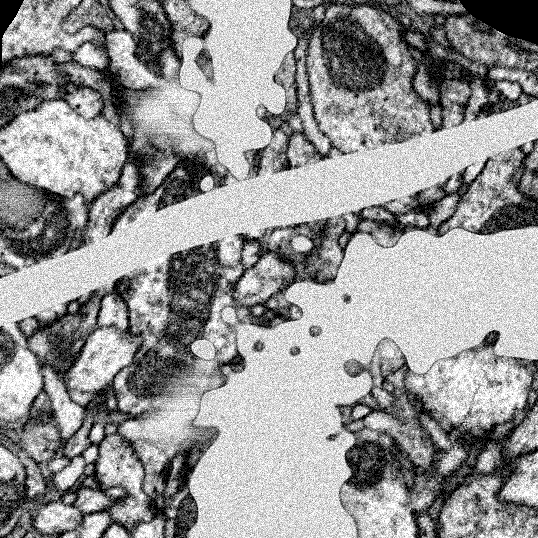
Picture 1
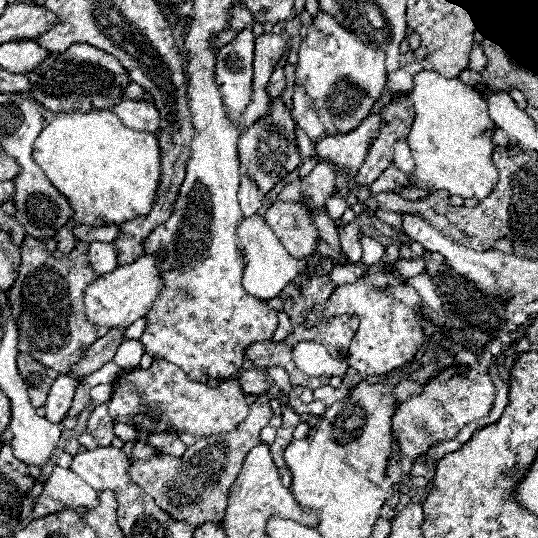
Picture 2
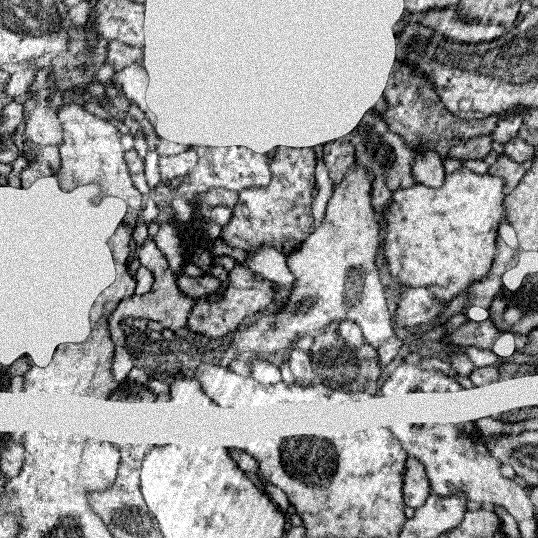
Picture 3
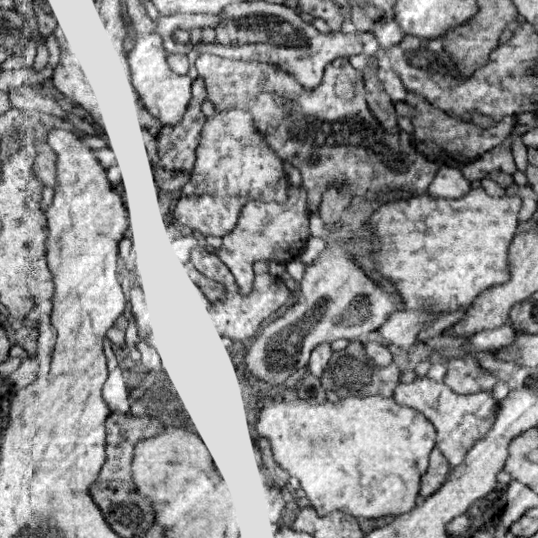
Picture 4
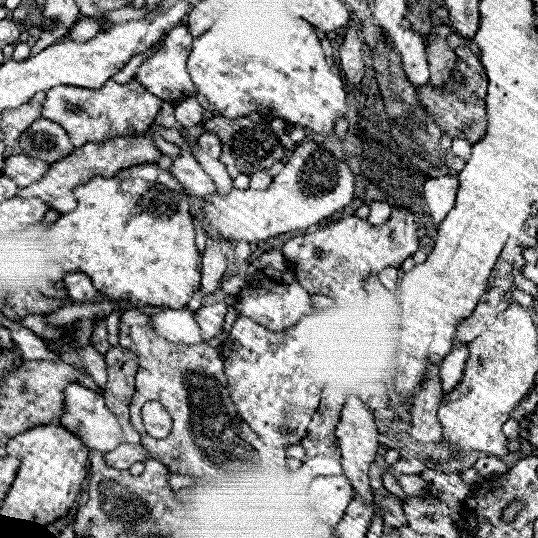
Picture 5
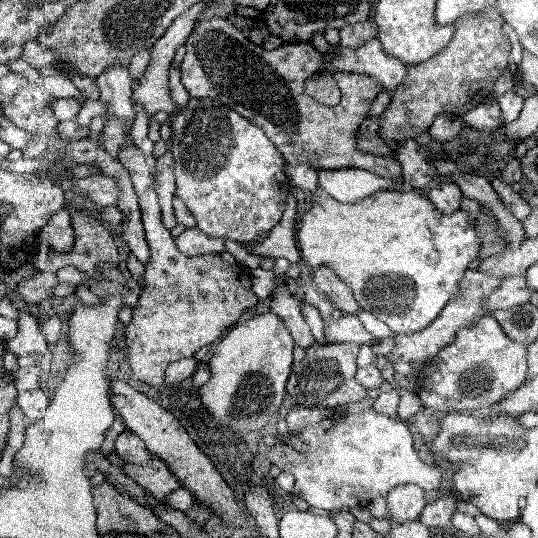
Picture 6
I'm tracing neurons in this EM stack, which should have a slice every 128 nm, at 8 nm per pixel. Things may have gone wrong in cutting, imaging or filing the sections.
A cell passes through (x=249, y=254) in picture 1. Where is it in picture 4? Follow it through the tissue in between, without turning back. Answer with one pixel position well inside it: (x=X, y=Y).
(x=382, y=357)

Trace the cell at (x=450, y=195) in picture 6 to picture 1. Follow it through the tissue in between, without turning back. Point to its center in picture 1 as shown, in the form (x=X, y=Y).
(x=113, y=310)

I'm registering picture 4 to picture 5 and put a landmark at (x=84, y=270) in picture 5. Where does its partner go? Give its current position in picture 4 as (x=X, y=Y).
(x=460, y=203)

